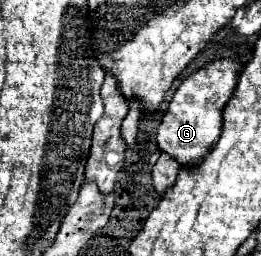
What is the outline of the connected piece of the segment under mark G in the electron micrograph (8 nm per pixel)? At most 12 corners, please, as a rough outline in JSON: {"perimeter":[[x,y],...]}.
{"perimeter":[[214,60],[176,90],[158,146],[182,168],[220,138],[240,60]]}

